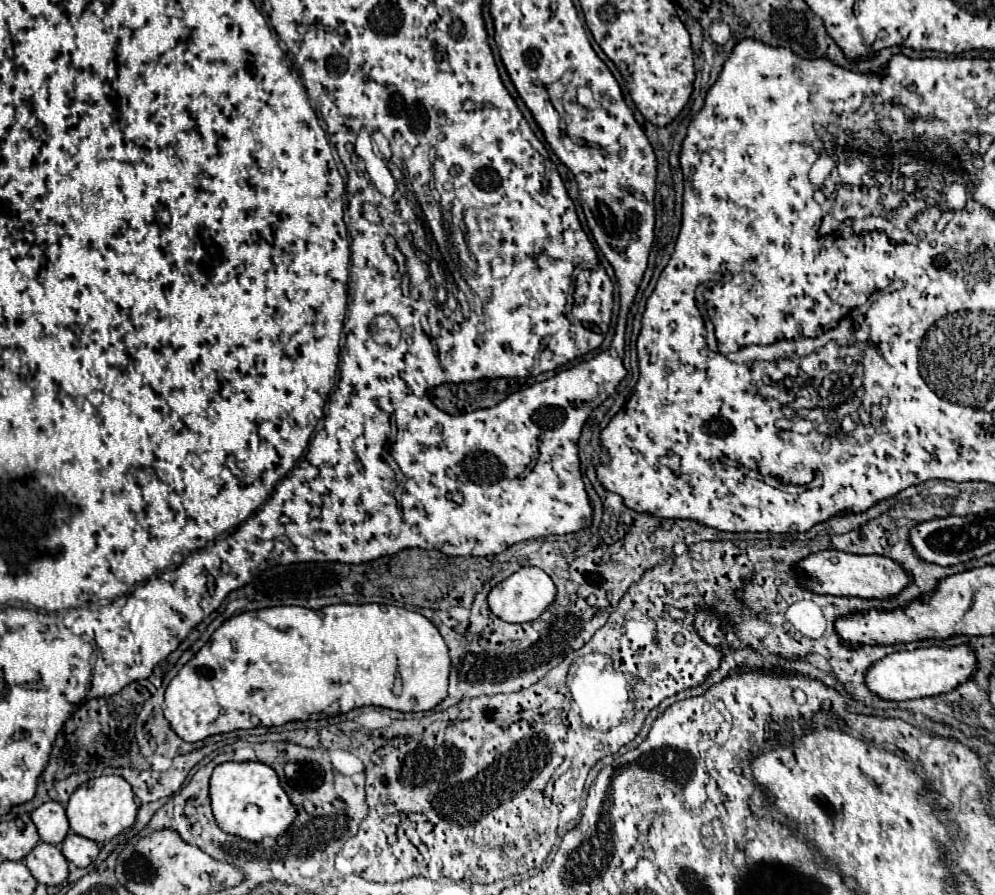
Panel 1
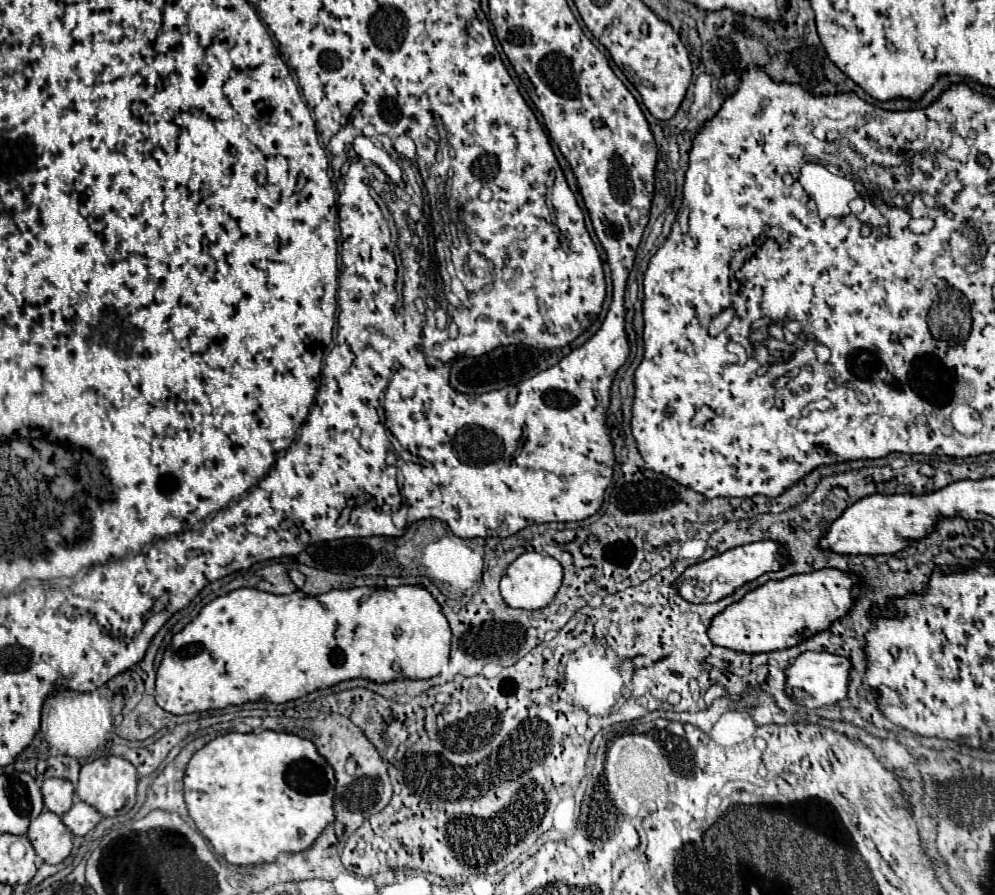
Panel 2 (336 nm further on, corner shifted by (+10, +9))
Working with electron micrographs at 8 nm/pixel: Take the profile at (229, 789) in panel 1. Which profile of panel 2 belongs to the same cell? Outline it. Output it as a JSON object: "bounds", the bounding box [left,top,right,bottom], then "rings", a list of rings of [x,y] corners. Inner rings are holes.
{"bounds":[183,731,333,865],"rings":[[[253,731],[215,737],[191,757],[183,781],[191,819],[213,849],[233,865],[269,863],[275,861],[279,853],[303,851],[329,823],[333,823],[333,769],[329,769],[329,763],[317,753],[311,741],[297,735]]]}

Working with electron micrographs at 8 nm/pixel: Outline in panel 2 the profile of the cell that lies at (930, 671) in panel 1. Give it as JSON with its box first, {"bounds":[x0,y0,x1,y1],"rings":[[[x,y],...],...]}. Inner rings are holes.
{"bounds":[787,651,851,709],"rings":[[[805,651],[787,669],[789,695],[797,703],[801,703],[805,707],[811,707],[811,709],[843,701],[847,697],[849,681],[851,681],[851,661],[847,657],[843,657],[843,655],[833,655],[833,653],[827,653],[827,651],[821,651],[821,653]]]}

